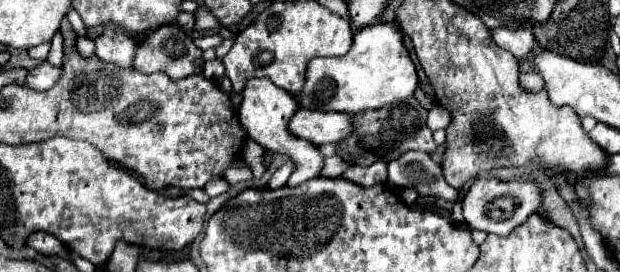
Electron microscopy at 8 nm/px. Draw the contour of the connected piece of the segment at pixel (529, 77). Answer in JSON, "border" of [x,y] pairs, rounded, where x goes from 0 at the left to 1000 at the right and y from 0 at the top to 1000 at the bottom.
{"border":[[[863,254],[840,268],[837,290],[840,290],[844,327],[850,327],[850,335],[869,335],[869,327],[876,327],[876,283]]]}

